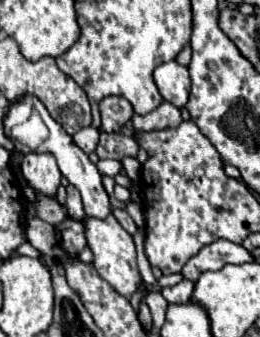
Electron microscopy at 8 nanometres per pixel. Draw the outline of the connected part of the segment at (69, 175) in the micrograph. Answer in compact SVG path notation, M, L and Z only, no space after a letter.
M33 98L33 108L41 114L45 126L49 128L49 138L45 140L45 152L51 152L51 154L55 156L61 174L63 174L71 184L75 184L75 188L81 192L85 214L87 214L87 216L93 216L93 218L105 220L105 218L111 214L112 208L111 204L109 204L109 196L107 196L107 192L105 192L105 188L103 188L101 174L99 174L97 166L91 164L91 160L87 158L87 154L85 154L79 146L75 146L75 142L71 140L71 136L69 136L67 132L63 132L63 128L51 118L51 114L47 112L47 108L45 108L37 98Z

